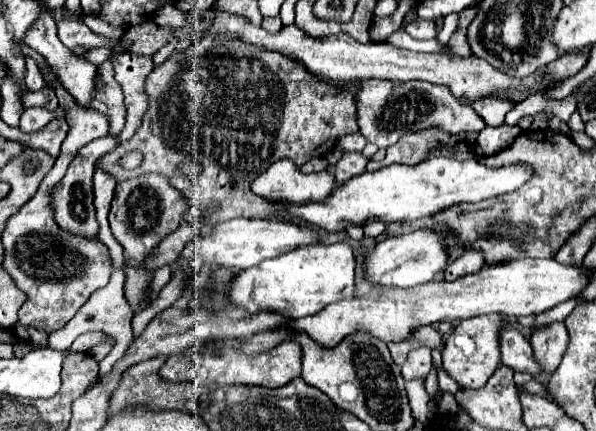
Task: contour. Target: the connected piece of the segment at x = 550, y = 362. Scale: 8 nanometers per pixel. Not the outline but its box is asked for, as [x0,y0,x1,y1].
[529,322,569,384]

